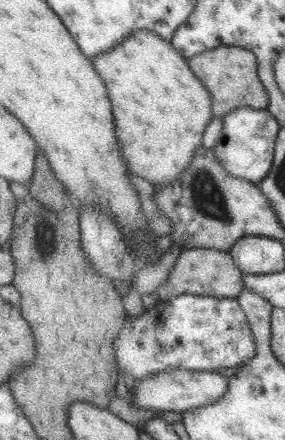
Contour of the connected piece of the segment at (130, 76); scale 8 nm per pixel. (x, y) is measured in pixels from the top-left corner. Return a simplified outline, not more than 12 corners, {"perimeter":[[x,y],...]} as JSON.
{"perimeter":[[140,29],[93,57],[131,173],[181,175],[213,119],[187,59]]}

